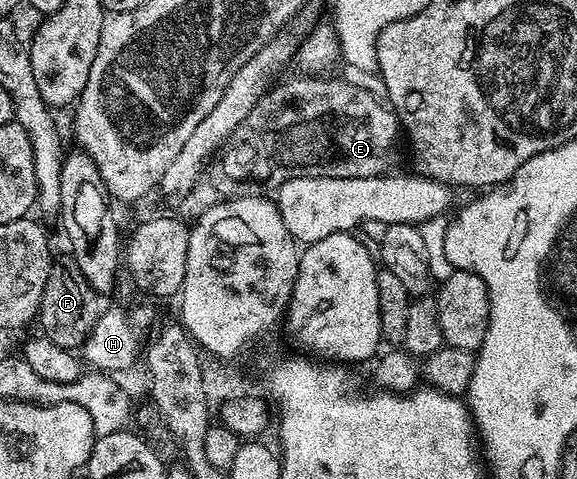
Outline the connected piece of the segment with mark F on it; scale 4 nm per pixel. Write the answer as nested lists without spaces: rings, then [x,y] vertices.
[[[71,259],[59,260],[51,266],[49,279],[45,283],[41,305],[37,316],[42,336],[67,350],[82,348],[103,312],[103,299],[88,283],[83,273]]]

